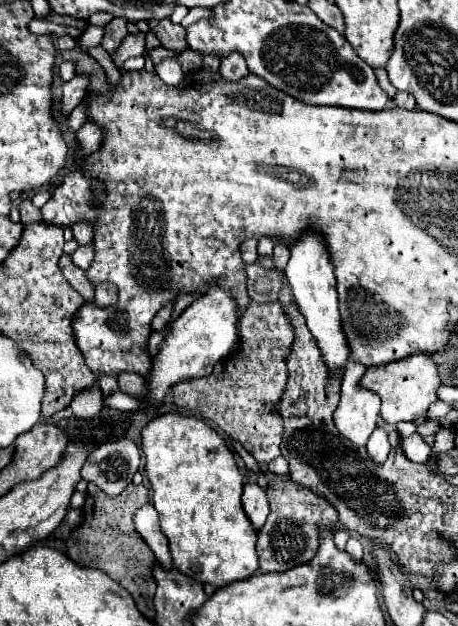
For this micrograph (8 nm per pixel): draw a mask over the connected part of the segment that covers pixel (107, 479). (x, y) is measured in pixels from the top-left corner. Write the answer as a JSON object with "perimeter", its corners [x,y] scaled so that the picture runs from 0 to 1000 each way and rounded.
{"perimeter":[[[264,700],[212,712],[212,719],[190,728],[177,748],[177,764],[207,770],[238,792],[255,792],[286,770],[290,757],[303,748],[303,738],[303,712],[282,700]]]}

